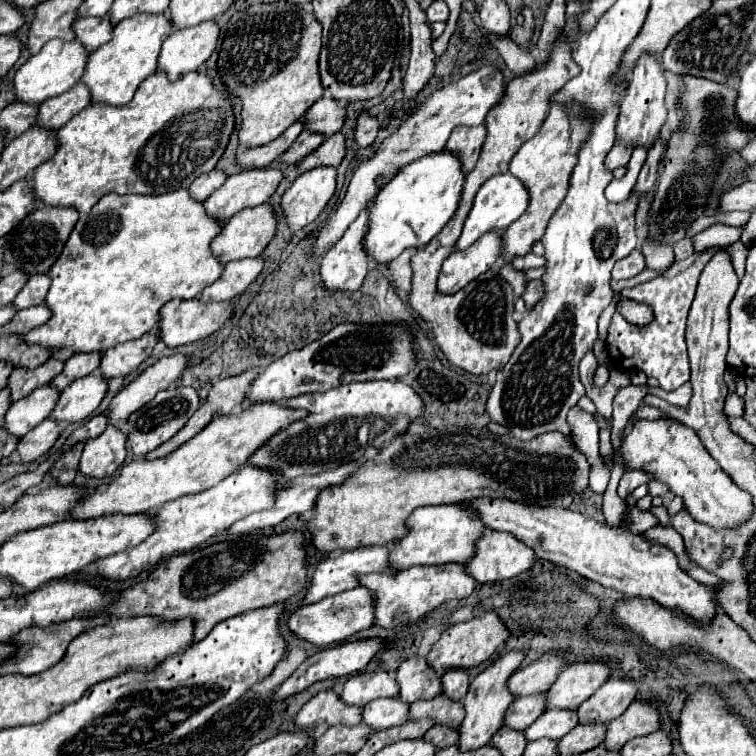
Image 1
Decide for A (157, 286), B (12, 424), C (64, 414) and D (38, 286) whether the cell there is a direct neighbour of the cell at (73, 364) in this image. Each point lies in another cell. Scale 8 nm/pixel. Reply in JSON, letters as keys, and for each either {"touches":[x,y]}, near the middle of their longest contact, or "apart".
{"A":{"touches":[88,352]},"B":{"touches":[54,387]},"C":{"touches":[78,379]},"D":"apart"}

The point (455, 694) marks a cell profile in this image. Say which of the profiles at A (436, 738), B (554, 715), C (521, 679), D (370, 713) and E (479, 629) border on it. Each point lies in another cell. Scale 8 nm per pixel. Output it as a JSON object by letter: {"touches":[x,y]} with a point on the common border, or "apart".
{"A":"apart","B":"apart","C":"apart","D":"apart","E":{"touches":[457,669]}}

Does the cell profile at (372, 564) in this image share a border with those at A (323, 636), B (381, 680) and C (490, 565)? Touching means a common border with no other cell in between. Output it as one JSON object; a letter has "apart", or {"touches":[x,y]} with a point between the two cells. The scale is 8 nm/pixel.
{"A":{"touches":[331,595]},"B":"apart","C":"apart"}

